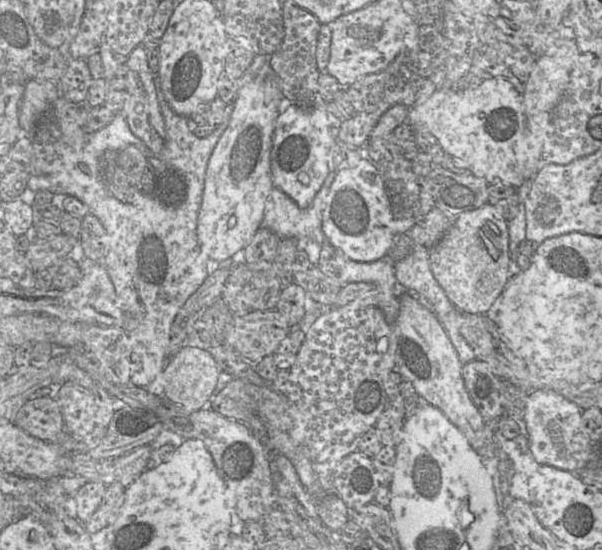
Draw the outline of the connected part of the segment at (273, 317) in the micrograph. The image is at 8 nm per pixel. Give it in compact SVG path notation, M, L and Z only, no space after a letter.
M276 309L253 311L243 316L235 315L225 326L225 343L243 358L258 364L263 358L276 352L290 331L287 320Z

